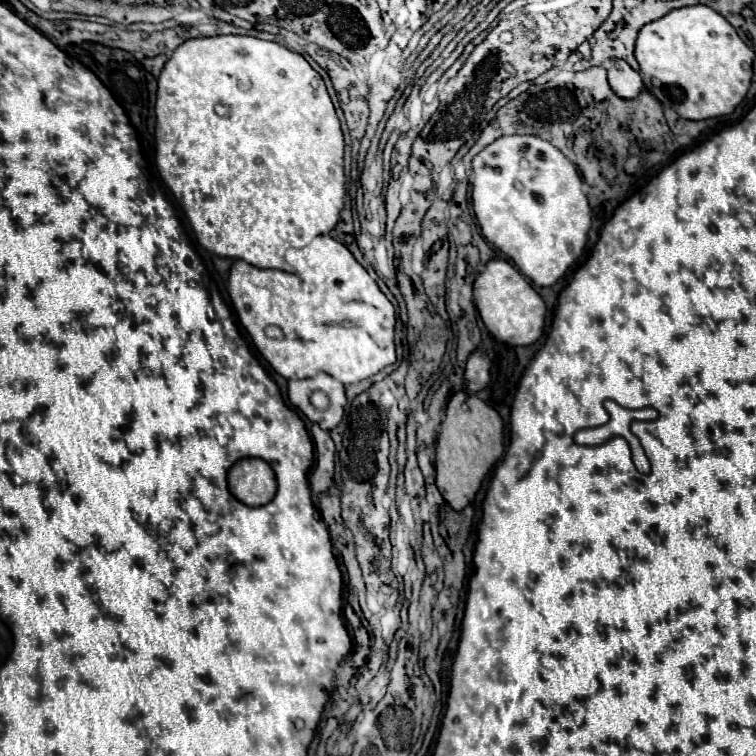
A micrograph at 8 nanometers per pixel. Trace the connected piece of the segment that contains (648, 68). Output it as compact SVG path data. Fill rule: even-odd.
M687 6L647 24L635 44L645 88L685 120L707 120L731 114L745 98L755 52L739 38L735 28L709 6Z

